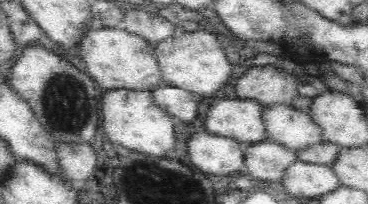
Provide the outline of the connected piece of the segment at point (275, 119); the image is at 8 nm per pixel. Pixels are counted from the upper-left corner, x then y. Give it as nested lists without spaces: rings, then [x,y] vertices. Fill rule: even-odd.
[[[271,103],[262,108],[261,120],[267,138],[295,150],[323,141],[322,130],[307,111],[285,103]]]

